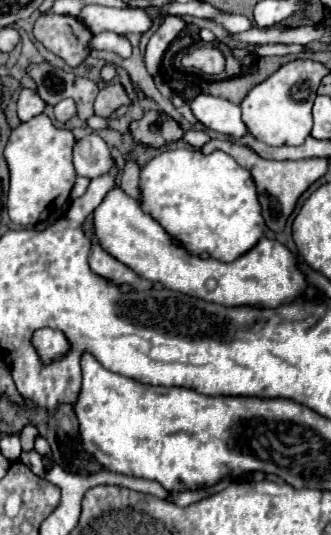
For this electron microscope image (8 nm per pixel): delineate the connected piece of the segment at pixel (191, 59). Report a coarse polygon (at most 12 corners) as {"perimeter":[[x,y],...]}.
{"perimeter":[[216,46],[192,48],[182,66],[220,74],[226,56]]}

